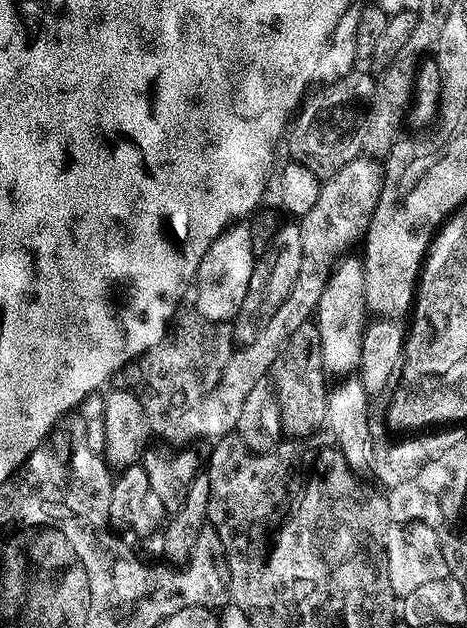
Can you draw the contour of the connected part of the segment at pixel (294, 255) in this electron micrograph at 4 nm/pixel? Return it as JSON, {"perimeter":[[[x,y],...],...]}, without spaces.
{"perimeter":[[[287,220],[287,223],[276,232],[267,246],[267,251],[260,253],[255,259],[253,276],[249,276],[249,286],[245,288],[245,296],[241,300],[239,310],[233,319],[233,338],[236,343],[242,344],[251,342],[261,328],[281,308],[281,304],[289,296],[297,276],[301,272],[303,263],[303,245],[299,239],[299,227],[294,221]]]}

